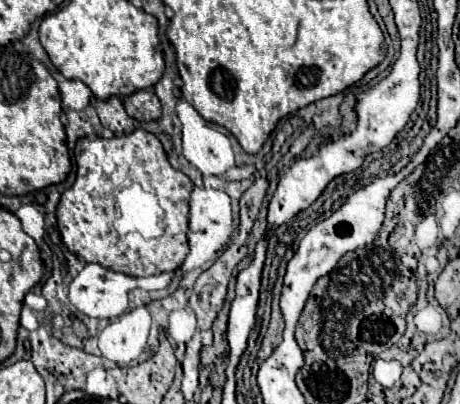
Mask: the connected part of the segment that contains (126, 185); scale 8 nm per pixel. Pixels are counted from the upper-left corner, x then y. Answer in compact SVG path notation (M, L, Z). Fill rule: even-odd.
M141 128L123 138L85 136L77 140L73 154L77 162L77 180L71 190L61 194L57 206L57 228L67 250L85 262L97 262L105 268L129 276L155 276L163 272L175 272L189 252L187 228L193 182L181 170L171 168L157 136Z

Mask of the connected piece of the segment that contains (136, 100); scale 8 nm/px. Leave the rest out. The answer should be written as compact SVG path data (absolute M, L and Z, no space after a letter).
M151 88L139 90L131 96L127 96L123 100L123 106L125 106L127 114L131 118L135 118L137 122L151 122L151 120L157 120L161 116L159 98Z

